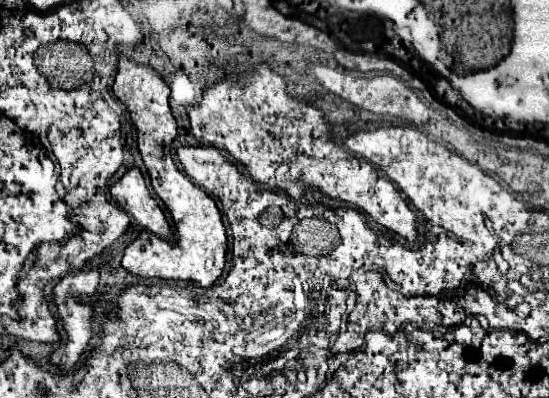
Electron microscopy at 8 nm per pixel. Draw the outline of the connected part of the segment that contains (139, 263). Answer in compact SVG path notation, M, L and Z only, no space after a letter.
M120 57L112 93L130 111L130 119L138 129L138 149L150 173L152 187L156 189L156 195L168 205L168 211L172 213L176 227L176 239L180 239L174 245L150 233L140 233L136 241L132 241L126 247L122 257L122 267L130 275L140 279L184 281L204 289L212 287L220 279L226 265L226 249L228 249L226 229L214 199L208 197L202 191L202 187L192 183L182 171L178 171L178 167L170 157L170 143L176 137L176 119L168 105L168 97L170 97L168 85L160 79L160 75L154 69L132 63L126 57Z

